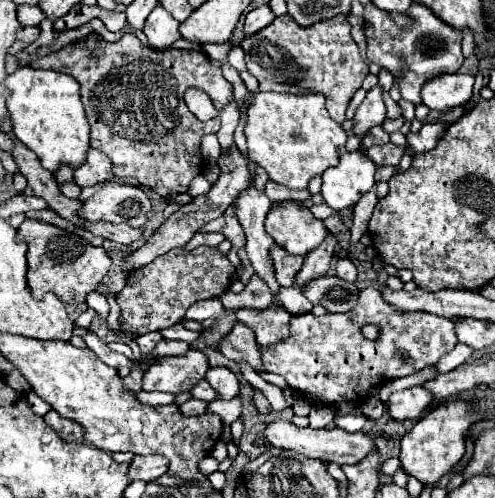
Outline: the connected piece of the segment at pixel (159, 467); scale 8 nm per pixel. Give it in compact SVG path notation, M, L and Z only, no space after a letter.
M140 455L140 457L134 457L132 465L130 465L130 479L140 479L140 481L154 481L158 477L162 477L164 473L168 473L168 459L162 457L162 455Z

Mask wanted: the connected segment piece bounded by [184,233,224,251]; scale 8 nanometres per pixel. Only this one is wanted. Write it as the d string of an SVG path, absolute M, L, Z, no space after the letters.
M204 233L204 235L198 235L198 237L194 237L194 239L190 239L190 243L184 247L186 251L188 249L194 249L194 247L198 247L198 245L218 245L220 241L224 241L224 235L218 235L218 233Z

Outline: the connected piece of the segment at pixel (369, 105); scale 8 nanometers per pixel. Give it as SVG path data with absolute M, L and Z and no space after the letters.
M374 87L366 93L364 103L358 107L356 115L354 115L354 135L358 135L360 139L364 139L364 135L376 127L382 125L382 121L386 119L386 105L382 99L382 91L380 87Z

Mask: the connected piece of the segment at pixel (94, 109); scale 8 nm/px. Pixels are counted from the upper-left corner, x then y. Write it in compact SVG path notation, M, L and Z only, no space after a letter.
M132 33L122 35L116 43L100 41L98 47L92 51L86 47L86 41L80 39L72 45L66 45L62 51L32 61L30 67L34 69L50 69L64 75L74 77L80 83L82 103L92 125L90 145L108 155L114 167L116 177L136 177L142 187L152 189L154 193L166 197L176 193L186 193L190 181L202 173L204 159L200 157L200 139L208 133L216 133L220 129L220 119L200 121L194 113L188 111L182 95L188 87L198 87L212 99L216 109L222 109L228 99L232 97L232 85L224 79L222 69L212 65L206 53L196 49L170 49L170 51L156 51L144 47L140 39Z

